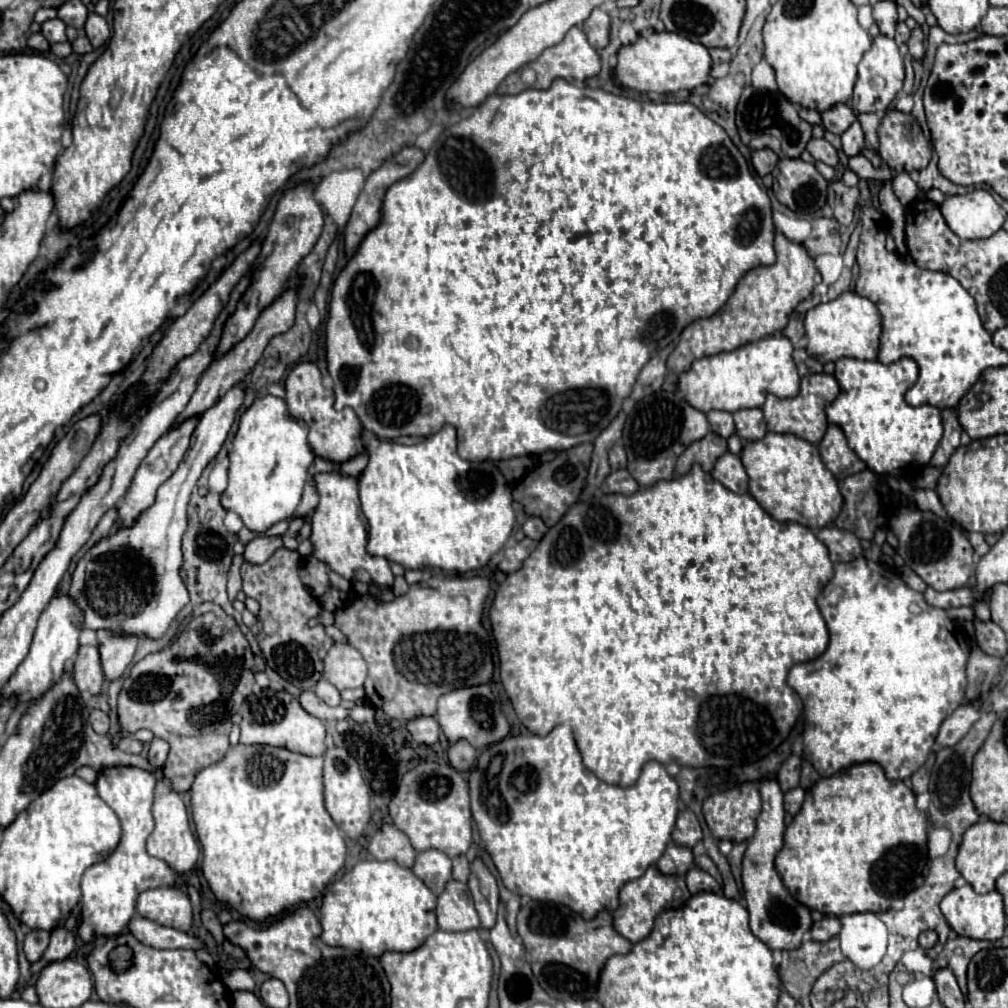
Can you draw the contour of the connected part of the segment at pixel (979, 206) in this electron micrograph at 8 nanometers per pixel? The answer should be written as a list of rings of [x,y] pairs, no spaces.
[[[974,189],[966,195],[948,195],[940,205],[948,227],[960,239],[984,239],[994,235],[1002,223],[1002,207],[990,191]]]

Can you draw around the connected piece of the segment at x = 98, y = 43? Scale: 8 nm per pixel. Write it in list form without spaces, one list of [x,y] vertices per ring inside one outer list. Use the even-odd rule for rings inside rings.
[[[90,13],[88,15],[86,25],[84,25],[84,31],[86,31],[86,37],[90,39],[90,43],[92,43],[94,49],[102,47],[110,39],[110,29],[108,29],[106,19],[100,17],[100,15],[96,15],[96,13]]]

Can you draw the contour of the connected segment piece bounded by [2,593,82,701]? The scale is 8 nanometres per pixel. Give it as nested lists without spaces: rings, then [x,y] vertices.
[[[60,593],[50,599],[46,609],[42,611],[36,629],[34,639],[30,645],[30,653],[26,659],[18,665],[16,673],[10,677],[10,681],[2,689],[2,697],[16,695],[18,701],[30,701],[40,697],[46,689],[50,689],[62,675],[62,671],[72,663],[72,659],[78,653],[78,637],[82,633],[82,609],[78,607],[76,599],[68,593]]]

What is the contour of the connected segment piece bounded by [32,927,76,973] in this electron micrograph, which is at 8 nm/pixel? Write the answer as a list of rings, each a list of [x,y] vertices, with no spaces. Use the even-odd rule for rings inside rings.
[[[56,927],[52,929],[52,937],[50,937],[50,945],[44,953],[44,957],[32,965],[32,973],[38,973],[44,965],[52,963],[52,961],[62,961],[66,959],[76,947],[76,941],[74,941],[74,933],[64,929],[64,927]]]

